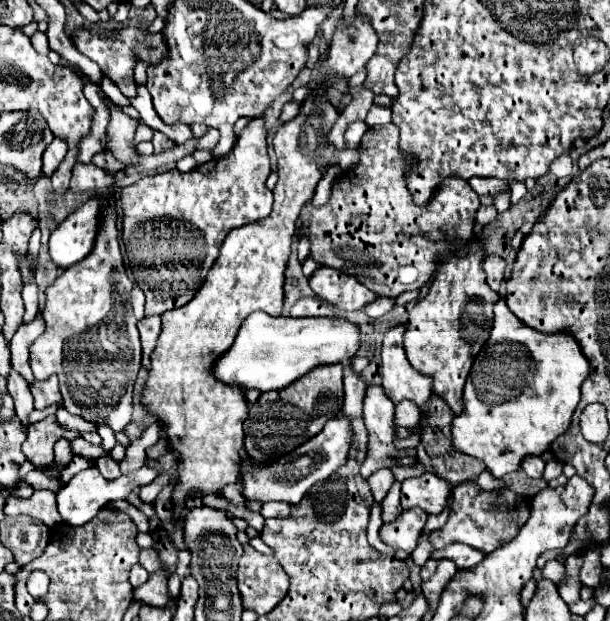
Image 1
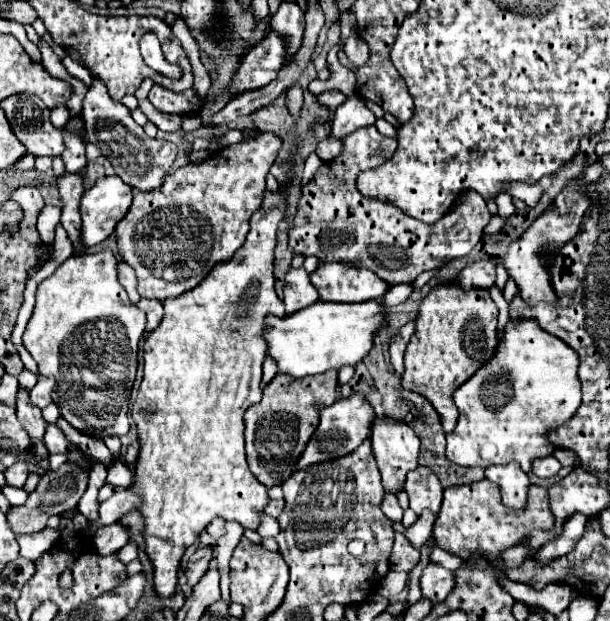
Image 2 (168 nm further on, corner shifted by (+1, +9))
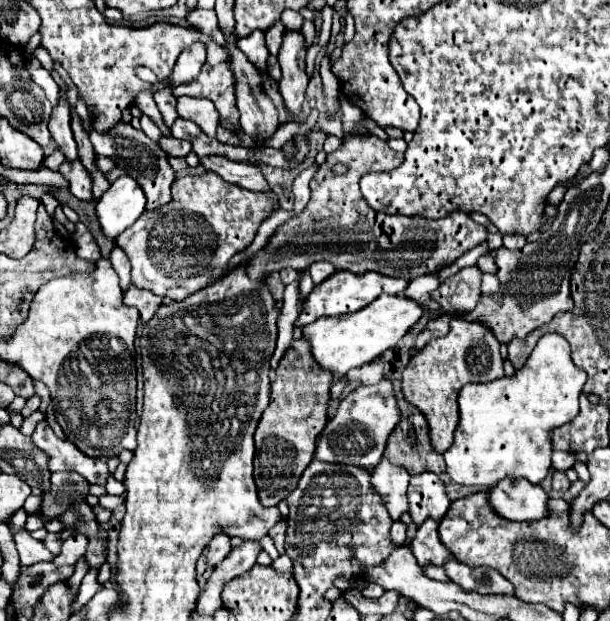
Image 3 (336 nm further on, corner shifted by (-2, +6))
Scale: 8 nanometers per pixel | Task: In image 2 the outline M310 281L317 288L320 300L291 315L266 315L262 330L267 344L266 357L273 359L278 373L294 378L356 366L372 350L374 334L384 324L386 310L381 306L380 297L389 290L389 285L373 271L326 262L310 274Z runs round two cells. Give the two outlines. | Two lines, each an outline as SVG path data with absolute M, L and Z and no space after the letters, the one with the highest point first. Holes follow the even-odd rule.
M320 263L310 274L321 302L362 303L380 300L389 290L387 282L368 269L357 269L344 263Z
M369 300L362 303L313 303L310 307L301 308L291 315L283 317L266 315L262 330L262 337L267 344L266 357L270 357L276 363L278 373L286 373L291 377L307 377L308 375L325 374L328 370L340 370L344 366L356 366L362 362L373 347L374 334L384 324L385 308L380 300Z

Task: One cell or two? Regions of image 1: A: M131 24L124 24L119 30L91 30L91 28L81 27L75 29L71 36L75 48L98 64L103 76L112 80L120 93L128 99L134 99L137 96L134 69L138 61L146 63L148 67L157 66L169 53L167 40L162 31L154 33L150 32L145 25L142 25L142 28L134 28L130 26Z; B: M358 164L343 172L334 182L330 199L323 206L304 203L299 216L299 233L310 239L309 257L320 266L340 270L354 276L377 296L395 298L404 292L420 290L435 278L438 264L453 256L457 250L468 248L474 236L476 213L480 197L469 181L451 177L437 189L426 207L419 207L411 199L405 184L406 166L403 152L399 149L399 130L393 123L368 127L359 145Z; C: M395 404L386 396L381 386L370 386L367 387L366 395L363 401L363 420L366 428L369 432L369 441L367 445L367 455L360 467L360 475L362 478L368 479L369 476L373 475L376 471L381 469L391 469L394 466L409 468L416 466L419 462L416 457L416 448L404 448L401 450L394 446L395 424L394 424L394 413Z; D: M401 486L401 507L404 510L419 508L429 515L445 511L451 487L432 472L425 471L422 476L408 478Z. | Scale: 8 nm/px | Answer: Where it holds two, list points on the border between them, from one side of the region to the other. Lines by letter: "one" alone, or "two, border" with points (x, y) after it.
A: one
B: one
C: one
D: one

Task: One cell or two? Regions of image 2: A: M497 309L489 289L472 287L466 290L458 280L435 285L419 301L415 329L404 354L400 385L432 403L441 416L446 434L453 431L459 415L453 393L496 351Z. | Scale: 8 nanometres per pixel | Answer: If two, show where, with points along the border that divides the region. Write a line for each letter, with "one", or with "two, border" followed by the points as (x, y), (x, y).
A: one

